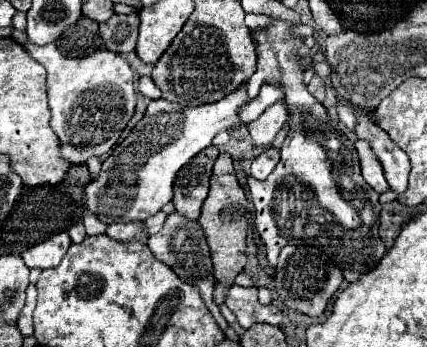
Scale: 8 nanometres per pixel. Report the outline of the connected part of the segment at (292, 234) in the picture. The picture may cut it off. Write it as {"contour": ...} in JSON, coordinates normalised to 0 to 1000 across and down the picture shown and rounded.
{"contour":[[[639,55],[644,66],[607,95],[593,95],[597,124],[602,124],[602,205],[578,239],[578,274],[583,291],[593,291],[607,274],[607,251],[616,233],[644,233],[639,245],[663,245],[667,251],[667,291],[677,308],[677,389],[663,406],[658,424],[658,464],[649,481],[635,493],[635,504],[621,522],[578,510],[578,536],[593,568],[597,591],[597,654],[607,666],[611,695],[621,700],[625,718],[625,764],[639,781],[649,764],[649,741],[658,712],[667,706],[733,706],[766,729],[775,752],[799,775],[803,798],[813,816],[831,816],[845,793],[864,787],[883,752],[902,735],[902,706],[883,677],[888,660],[888,614],[892,614],[892,585],[888,585],[888,556],[878,545],[864,545],[855,533],[855,516],[841,487],[841,452],[827,424],[827,406],[799,378],[794,354],[780,349],[761,308],[742,297],[728,268],[714,256],[710,233],[710,199],[705,199],[705,164],[691,159],[700,130],[710,130],[710,107],[686,107],[681,78],[686,66],[672,66],[663,55]]]}

